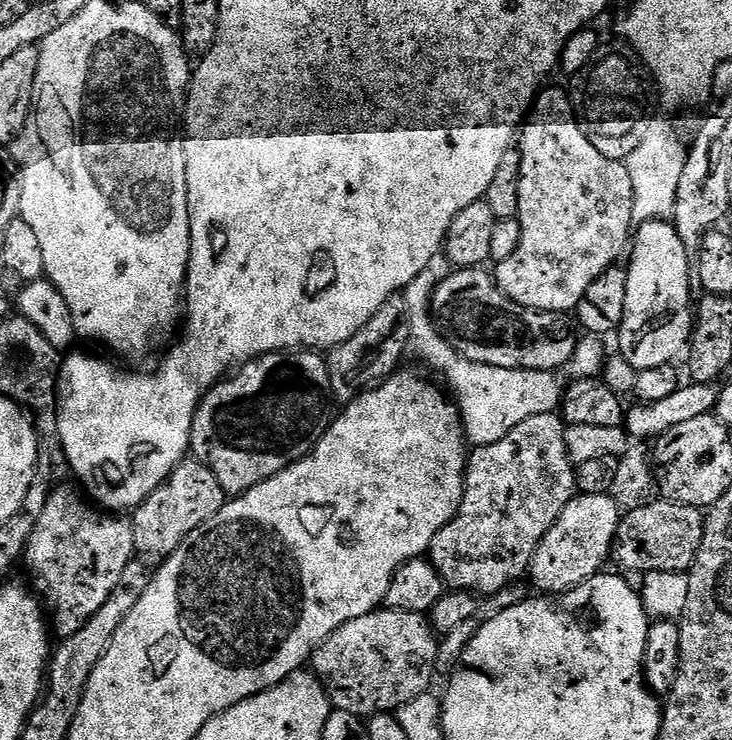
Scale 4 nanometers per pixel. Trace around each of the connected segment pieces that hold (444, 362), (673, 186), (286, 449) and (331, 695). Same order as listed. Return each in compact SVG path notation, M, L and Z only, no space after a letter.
M433 262L410 282L402 295L404 305L408 308L408 343L410 352L420 360L433 364L436 368L448 372L448 380L456 391L455 403L458 405L460 422L464 429L467 443L472 446L493 444L514 426L526 422L526 418L536 416L542 410L541 405L536 405L536 388L544 388L548 384L549 377L543 372L523 372L521 368L495 368L485 364L471 364L463 356L452 351L447 342L441 338L436 325L432 323L432 295L436 292L436 286L444 279L445 269L439 268L439 263Z
M649 119L646 124L646 138L638 145L638 150L623 161L630 174L630 186L634 190L632 199L632 219L637 225L648 220L671 221L675 214L678 197L678 182L681 181L683 167L686 166L690 147L689 137L680 133L680 128L672 120Z
M317 351L274 352L252 360L216 384L196 407L192 419L191 455L210 470L210 474L218 480L218 486L229 497L249 492L316 449L328 431L331 391L328 361Z
M377 610L363 616L362 618L354 618L350 622L346 622L338 630L334 630L334 634L330 638L326 638L326 642L322 642L322 646L318 646L316 651L312 654L310 661L311 671L314 676L319 680L321 687L328 693L328 698L331 707L337 712L349 712L361 718L371 718L379 715L380 713L396 714L400 708L406 706L408 703L413 702L414 699L420 695L427 693L432 687L432 675L436 672L436 655L439 654L440 648L438 645L438 637L432 631L429 621L425 619L419 612L394 612L391 610Z

